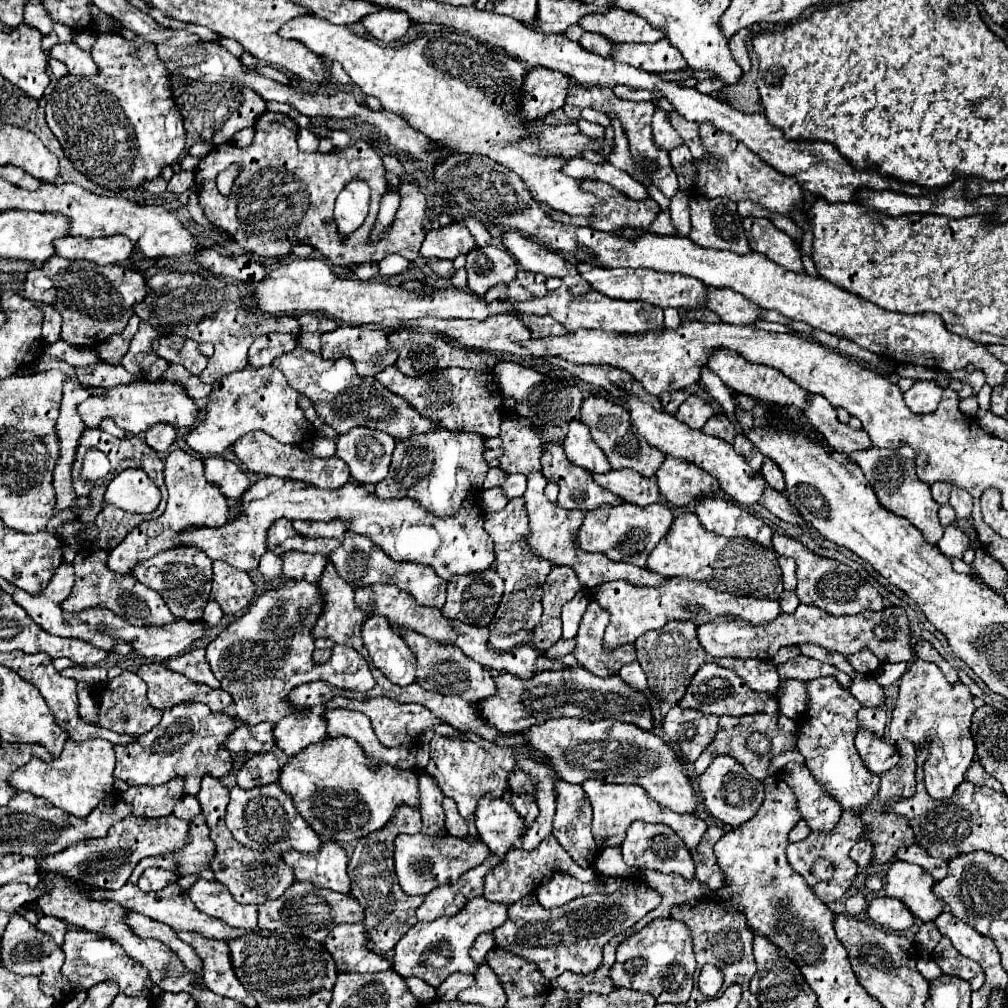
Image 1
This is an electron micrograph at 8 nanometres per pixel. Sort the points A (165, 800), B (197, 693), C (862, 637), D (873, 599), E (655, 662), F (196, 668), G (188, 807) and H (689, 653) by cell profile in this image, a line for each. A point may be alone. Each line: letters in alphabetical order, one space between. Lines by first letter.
A
B
C
D
E H
F
G

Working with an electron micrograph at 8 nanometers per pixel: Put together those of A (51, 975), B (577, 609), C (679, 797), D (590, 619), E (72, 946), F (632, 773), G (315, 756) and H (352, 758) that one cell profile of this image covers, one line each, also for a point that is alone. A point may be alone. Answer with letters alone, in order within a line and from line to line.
A
B
C F
D
E
G H

